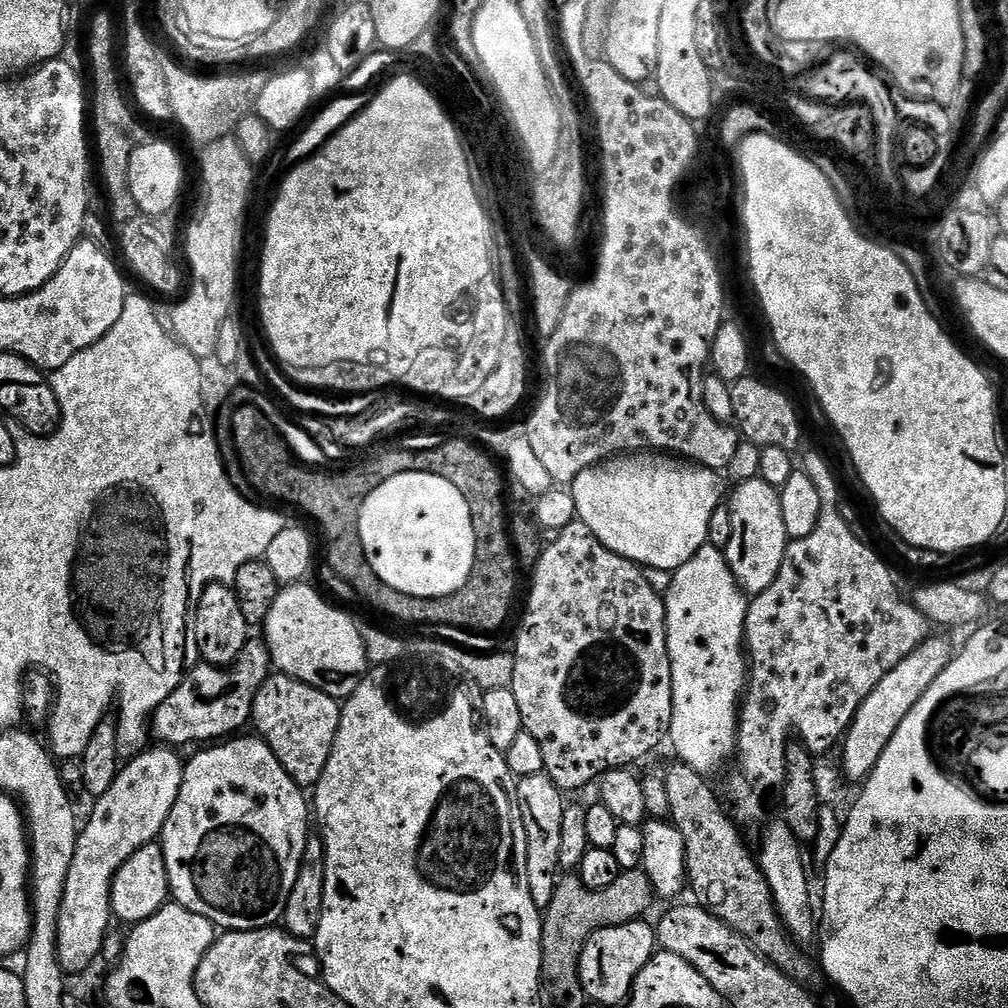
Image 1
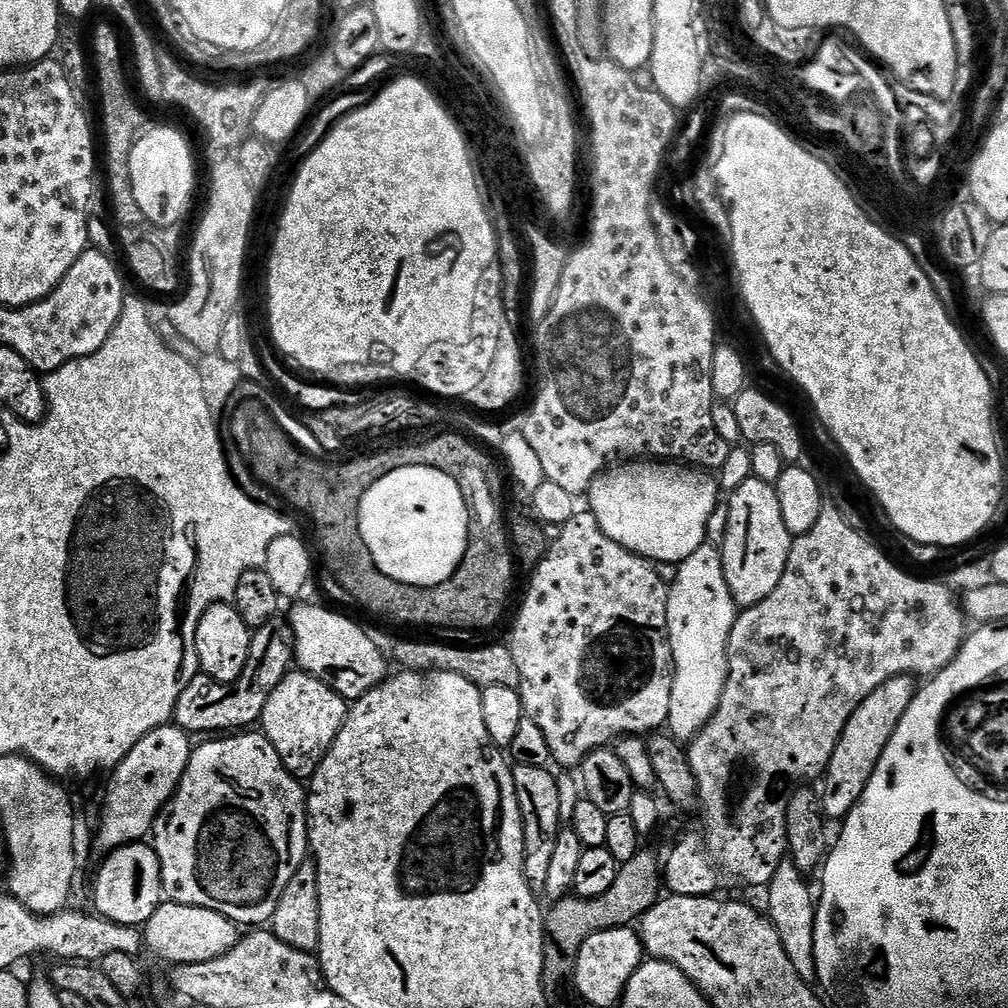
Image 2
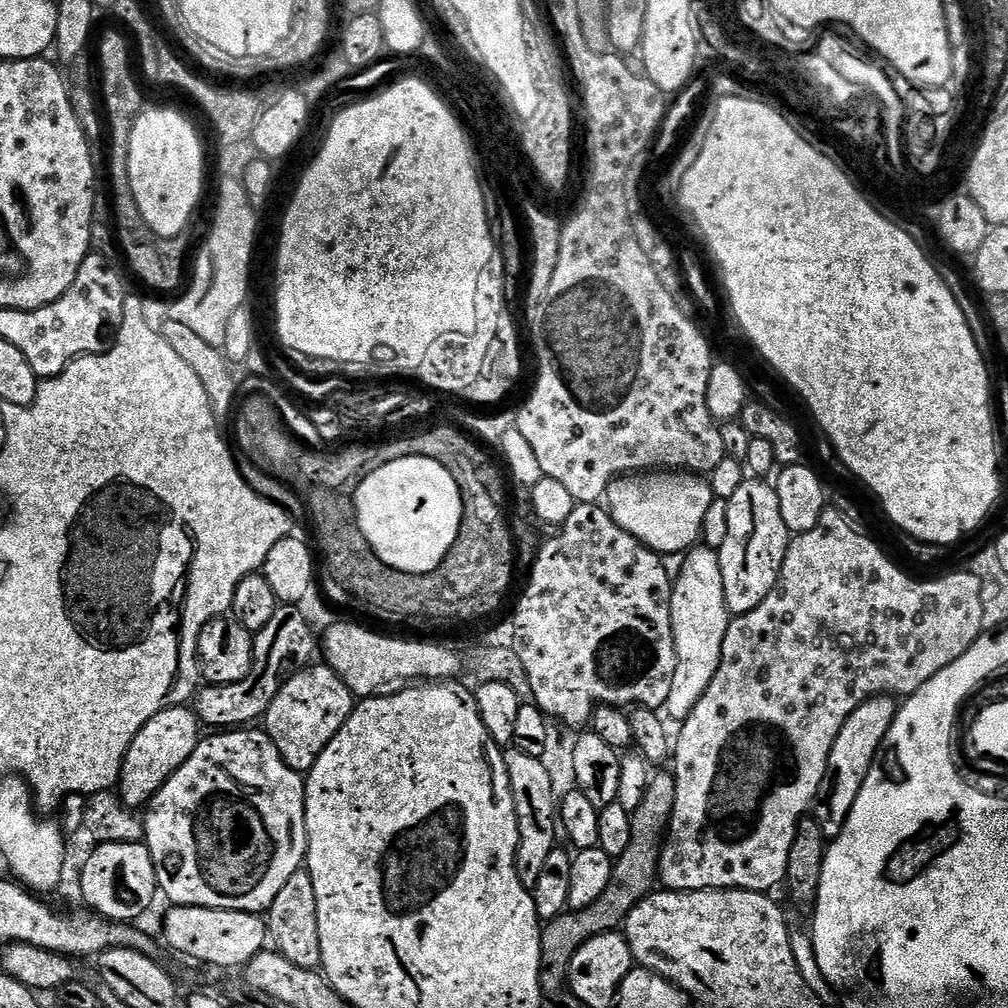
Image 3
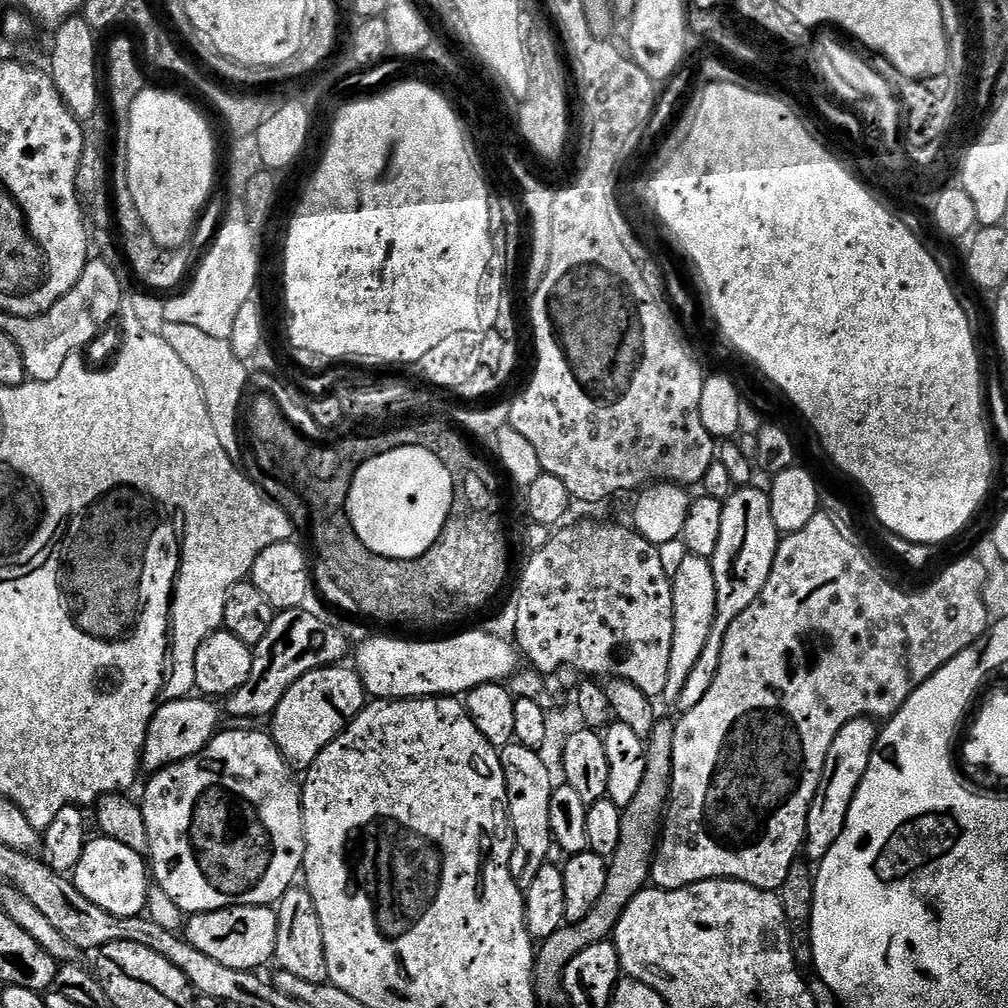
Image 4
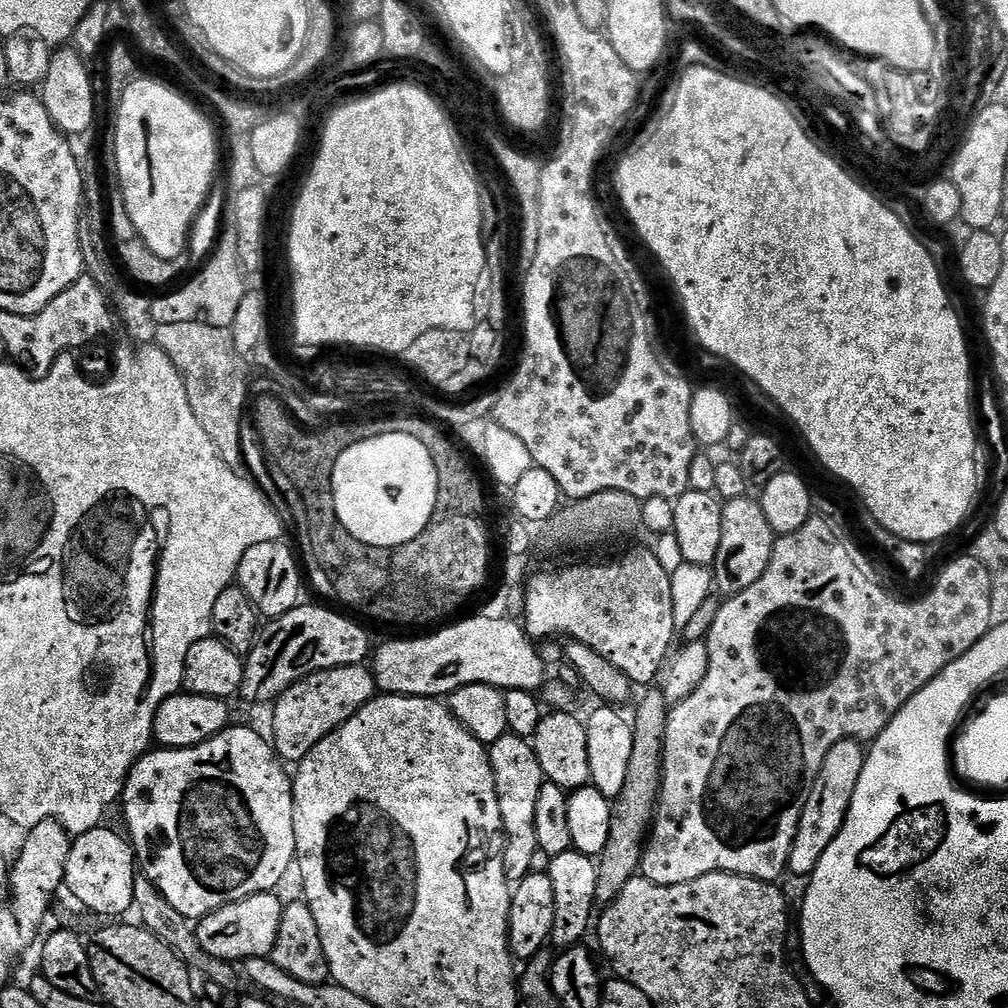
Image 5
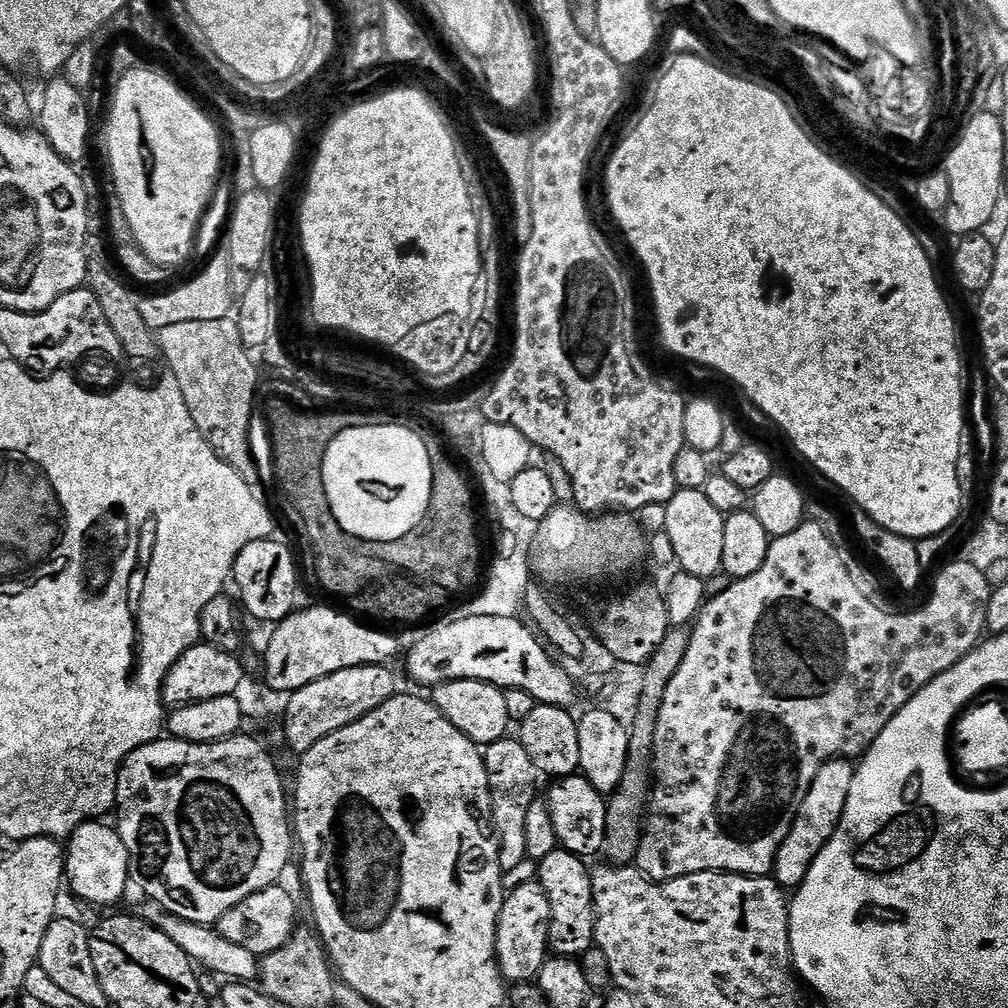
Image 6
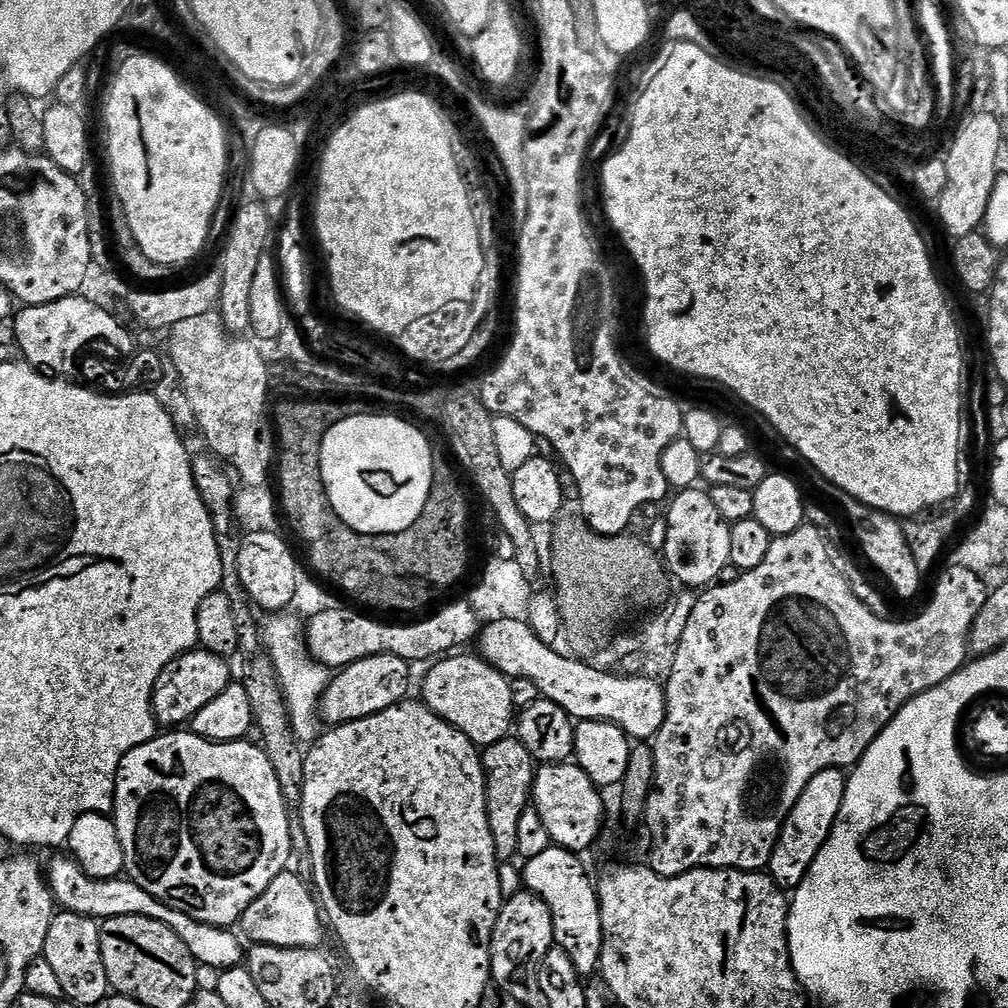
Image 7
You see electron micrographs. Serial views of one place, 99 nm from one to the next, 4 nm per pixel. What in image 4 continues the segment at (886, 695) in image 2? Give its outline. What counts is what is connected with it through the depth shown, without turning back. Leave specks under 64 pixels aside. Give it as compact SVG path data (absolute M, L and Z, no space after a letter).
M861 718L854 722L846 722L842 730L838 730L838 738L830 746L830 754L826 754L826 766L822 774L822 782L818 794L808 811L808 834L806 837L806 856L812 862L823 860L824 855L838 842L838 834L846 826L846 814L850 814L850 802L854 802L854 794L870 766L872 752L876 749L878 735L877 721L872 718Z

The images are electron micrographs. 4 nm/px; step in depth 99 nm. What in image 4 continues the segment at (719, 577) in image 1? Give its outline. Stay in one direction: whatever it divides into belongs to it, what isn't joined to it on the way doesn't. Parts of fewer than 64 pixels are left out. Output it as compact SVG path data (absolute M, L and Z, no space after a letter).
M685 555L685 560L674 568L672 597L674 598L674 642L670 650L670 678L666 678L664 696L676 700L684 692L708 639L714 636L716 622L716 591L714 570L703 556Z

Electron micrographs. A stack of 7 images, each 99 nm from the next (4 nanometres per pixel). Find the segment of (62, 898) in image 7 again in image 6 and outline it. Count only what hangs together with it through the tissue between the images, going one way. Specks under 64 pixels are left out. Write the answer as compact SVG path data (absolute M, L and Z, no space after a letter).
M144 902L138 909L138 915L140 919L162 930L166 938L173 940L188 955L193 965L201 969L204 967L206 971L213 972L216 976L225 976L223 979L228 982L252 982L259 977L262 964L258 957L250 950L222 938L222 934L215 927L183 920L167 912L161 904L151 902Z

